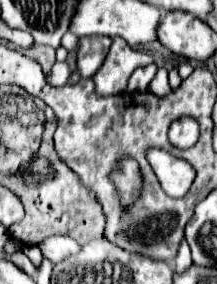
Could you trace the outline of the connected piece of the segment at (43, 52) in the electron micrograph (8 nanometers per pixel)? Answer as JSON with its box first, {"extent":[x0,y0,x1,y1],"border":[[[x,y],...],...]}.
{"extent":[24,44,56,74],"border":[[[34,44],[30,50],[24,50],[24,56],[34,58],[41,65],[44,74],[50,72],[50,68],[56,61],[56,51],[50,46]]]}

